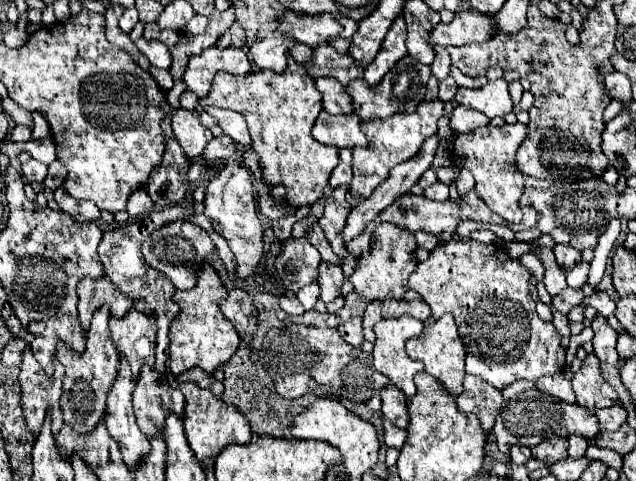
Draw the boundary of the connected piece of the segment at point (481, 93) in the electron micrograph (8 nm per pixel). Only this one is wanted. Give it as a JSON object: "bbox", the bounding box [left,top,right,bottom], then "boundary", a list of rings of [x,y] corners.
{"bbox":[455,78,513,118],"boundary":[[[503,78],[489,82],[483,88],[459,88],[455,94],[455,102],[467,108],[475,108],[489,118],[505,116],[513,110],[513,102],[507,90],[507,82]]]}

